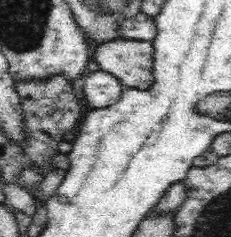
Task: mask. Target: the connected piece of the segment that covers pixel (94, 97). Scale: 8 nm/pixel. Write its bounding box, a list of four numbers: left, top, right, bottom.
[84,70,125,109]

